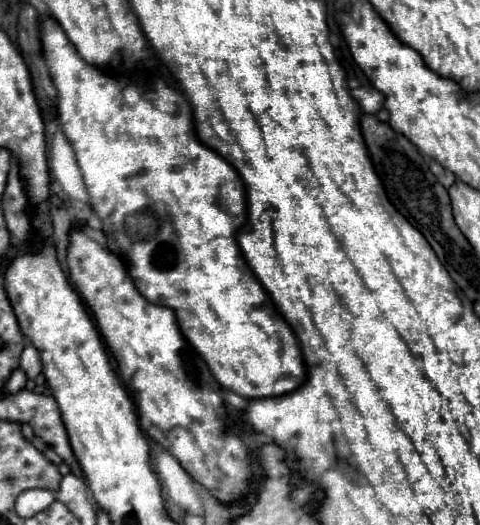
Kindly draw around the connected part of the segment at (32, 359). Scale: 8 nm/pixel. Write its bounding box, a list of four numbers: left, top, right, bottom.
[19,345,41,377]

